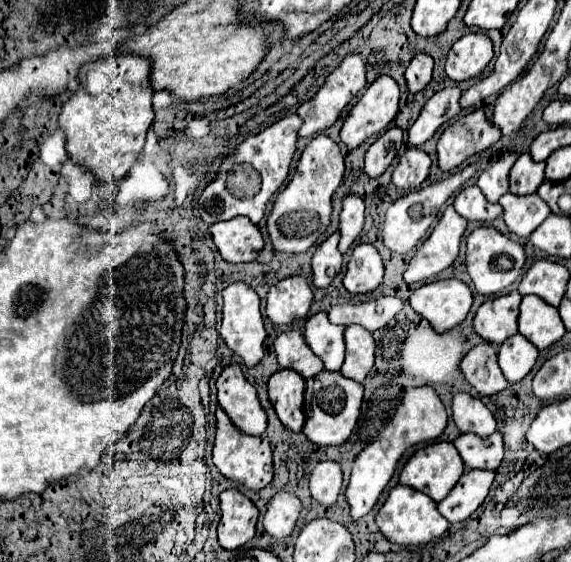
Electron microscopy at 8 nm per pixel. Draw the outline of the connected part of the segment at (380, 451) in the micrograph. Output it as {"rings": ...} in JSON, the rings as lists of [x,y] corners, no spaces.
{"rings":[[[432,386],[410,388],[406,392],[402,404],[398,406],[398,410],[396,410],[394,418],[388,422],[388,426],[354,460],[350,484],[348,484],[348,490],[346,490],[346,500],[350,504],[350,516],[354,520],[360,520],[362,516],[366,516],[374,508],[380,494],[384,492],[390,478],[394,476],[396,464],[402,458],[402,454],[408,448],[416,446],[418,442],[436,440],[444,432],[446,420],[448,420],[446,408],[444,408],[440,396],[436,394],[436,390]]]}

